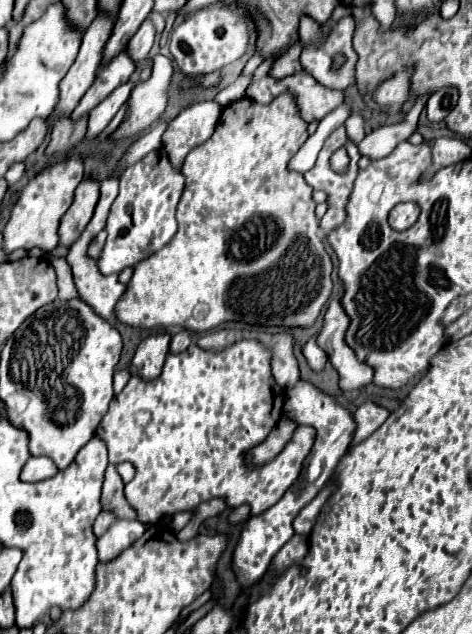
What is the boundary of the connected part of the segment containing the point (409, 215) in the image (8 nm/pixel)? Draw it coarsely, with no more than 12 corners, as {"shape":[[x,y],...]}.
{"shape":[[415,203],[391,209],[391,229],[405,231],[417,221]]}

